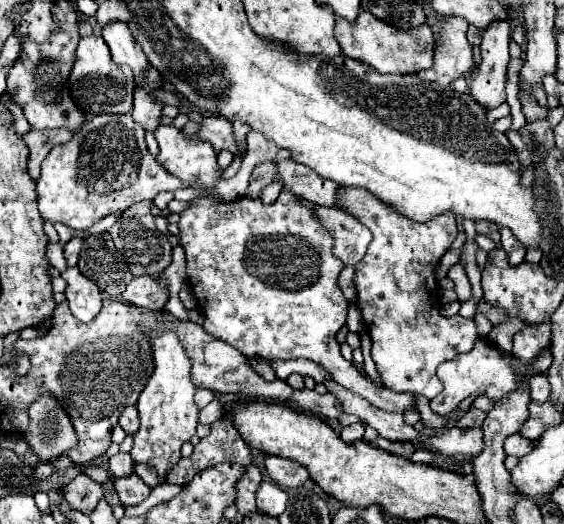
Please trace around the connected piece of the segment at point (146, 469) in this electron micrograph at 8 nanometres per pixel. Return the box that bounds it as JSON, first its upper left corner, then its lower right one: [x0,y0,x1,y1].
[134,463,158,487]

